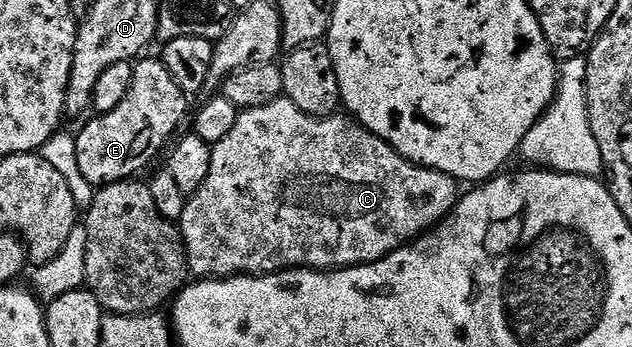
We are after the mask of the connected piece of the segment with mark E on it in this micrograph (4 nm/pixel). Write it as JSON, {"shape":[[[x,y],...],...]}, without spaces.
{"shape":[[[140,58],[134,64],[131,88],[126,97],[111,111],[96,114],[96,119],[80,133],[79,140],[75,143],[75,159],[79,162],[79,171],[94,185],[106,185],[119,179],[138,176],[138,171],[166,145],[167,138],[178,129],[179,122],[187,111],[188,96],[179,88],[166,65],[158,58],[147,58]]]}

